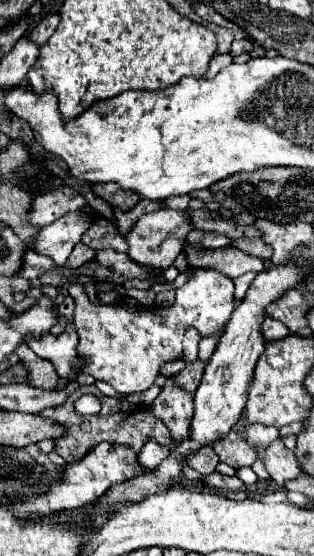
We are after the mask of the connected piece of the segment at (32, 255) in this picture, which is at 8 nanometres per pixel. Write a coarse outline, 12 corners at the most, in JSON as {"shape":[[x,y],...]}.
{"shape":[[31,249],[23,253],[19,277],[37,279],[53,261]]}

